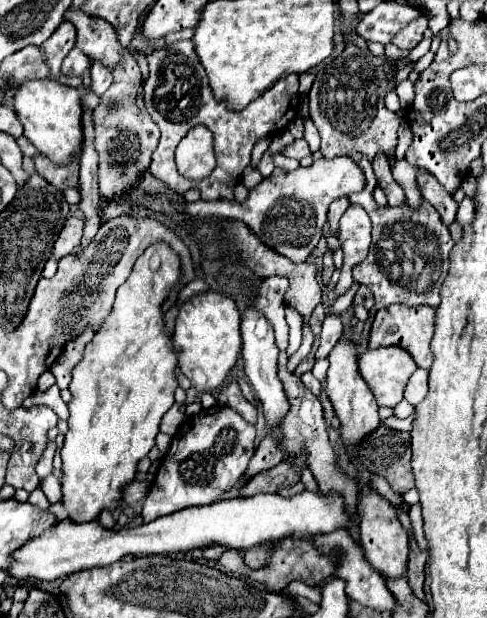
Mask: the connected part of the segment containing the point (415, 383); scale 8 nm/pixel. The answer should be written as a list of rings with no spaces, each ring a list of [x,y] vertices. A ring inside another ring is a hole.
[[[417,368],[415,374],[409,378],[409,384],[405,388],[405,400],[409,400],[413,406],[419,404],[427,390],[429,390],[429,370],[423,370],[423,368]]]

